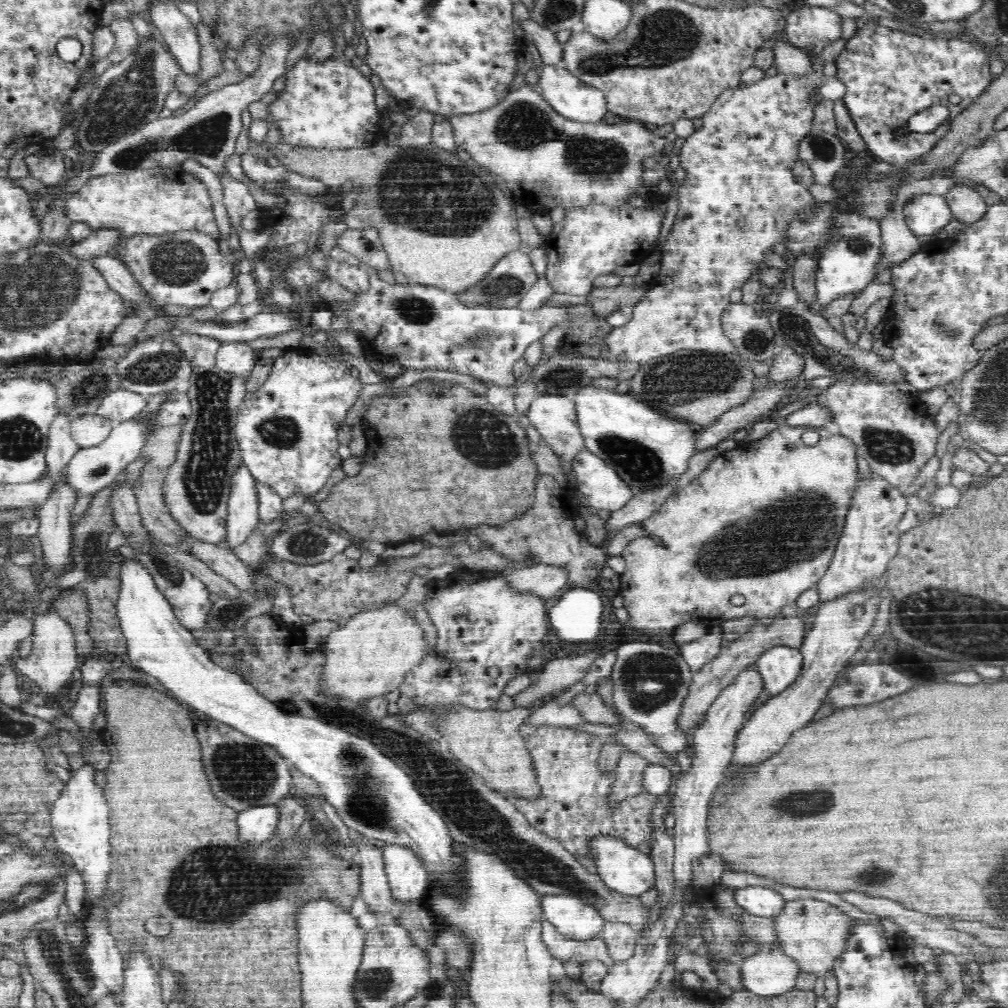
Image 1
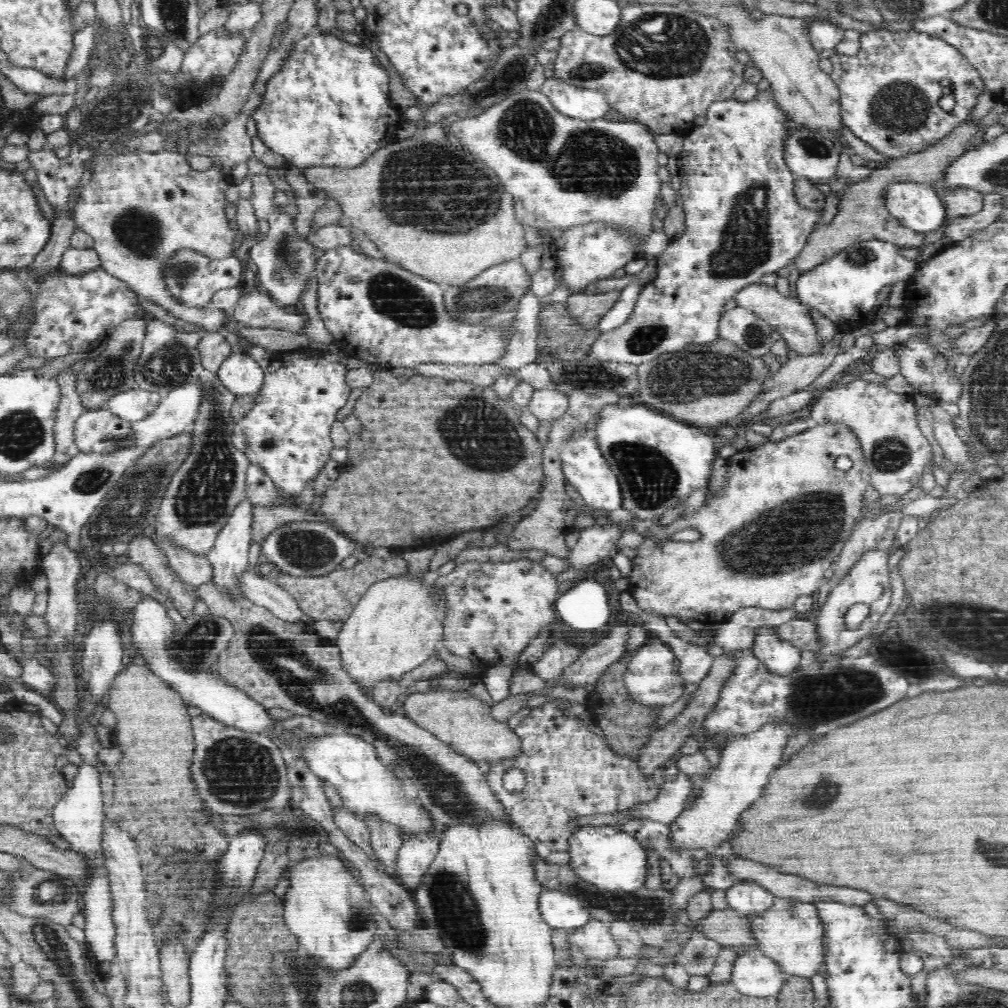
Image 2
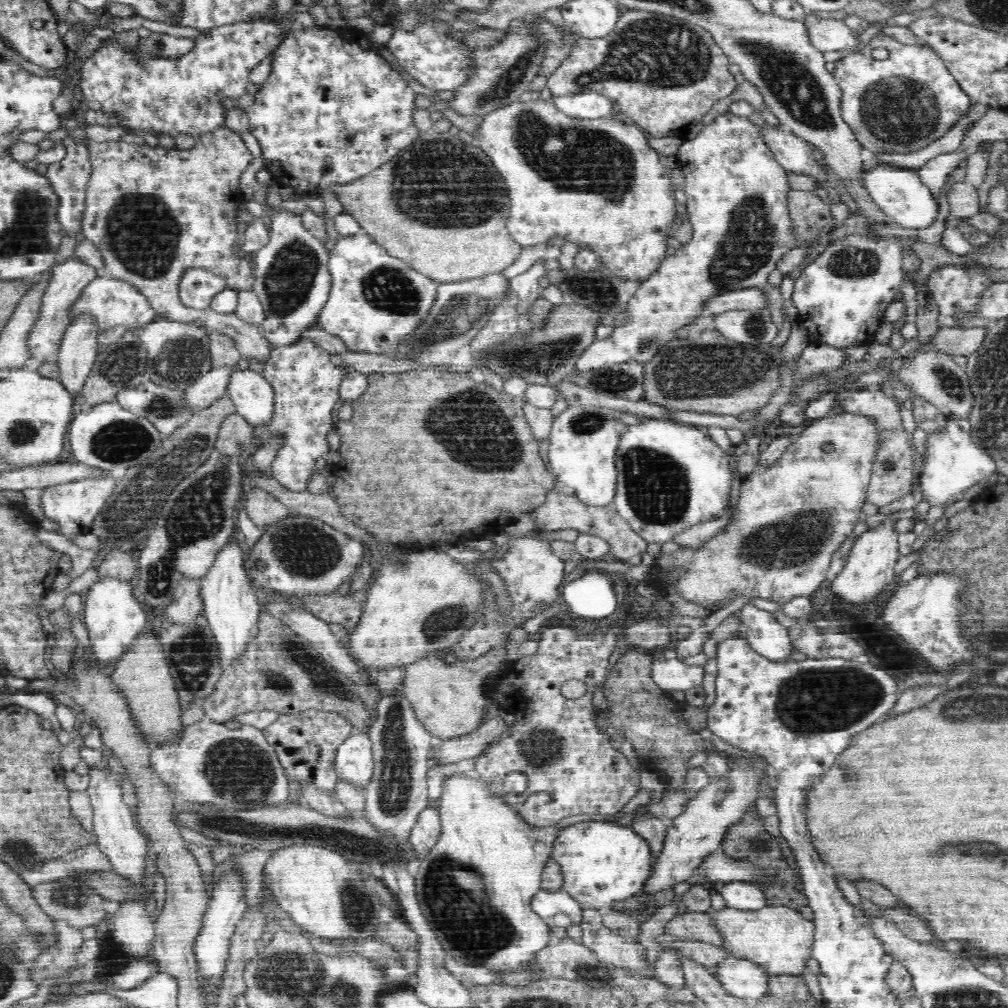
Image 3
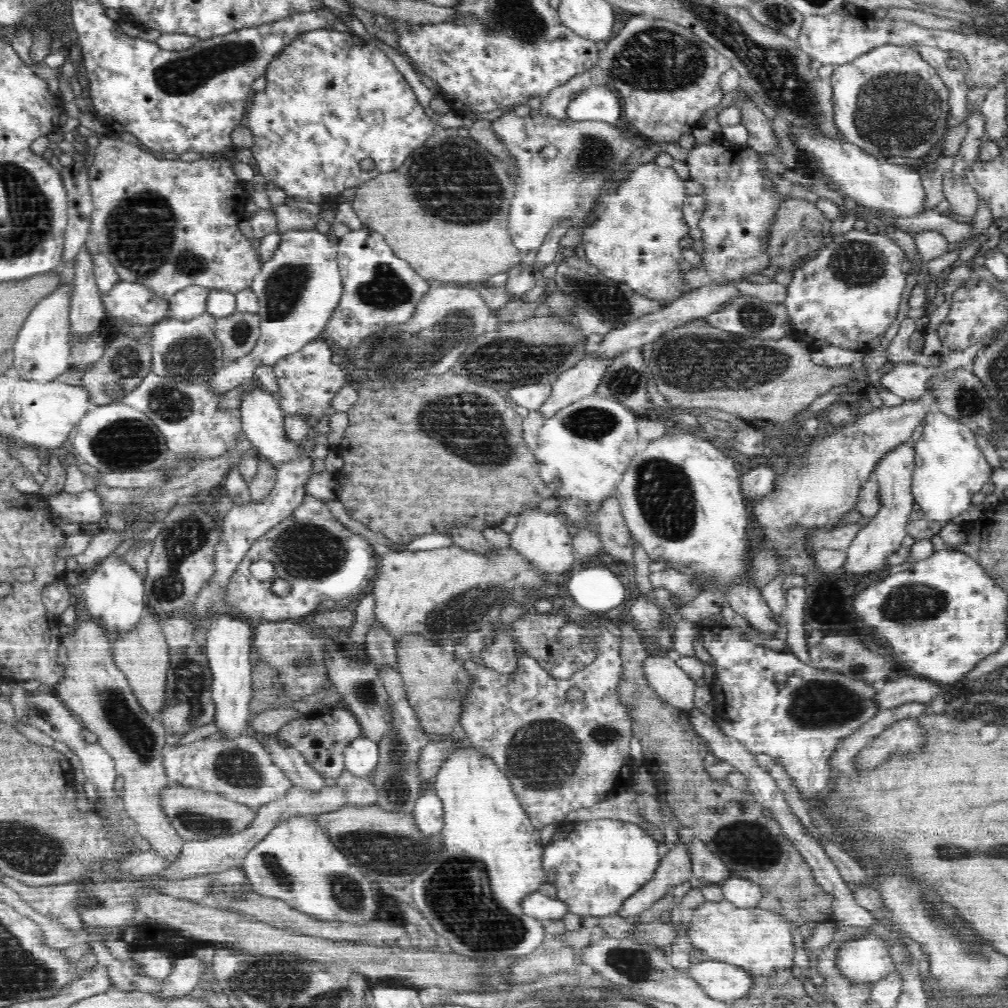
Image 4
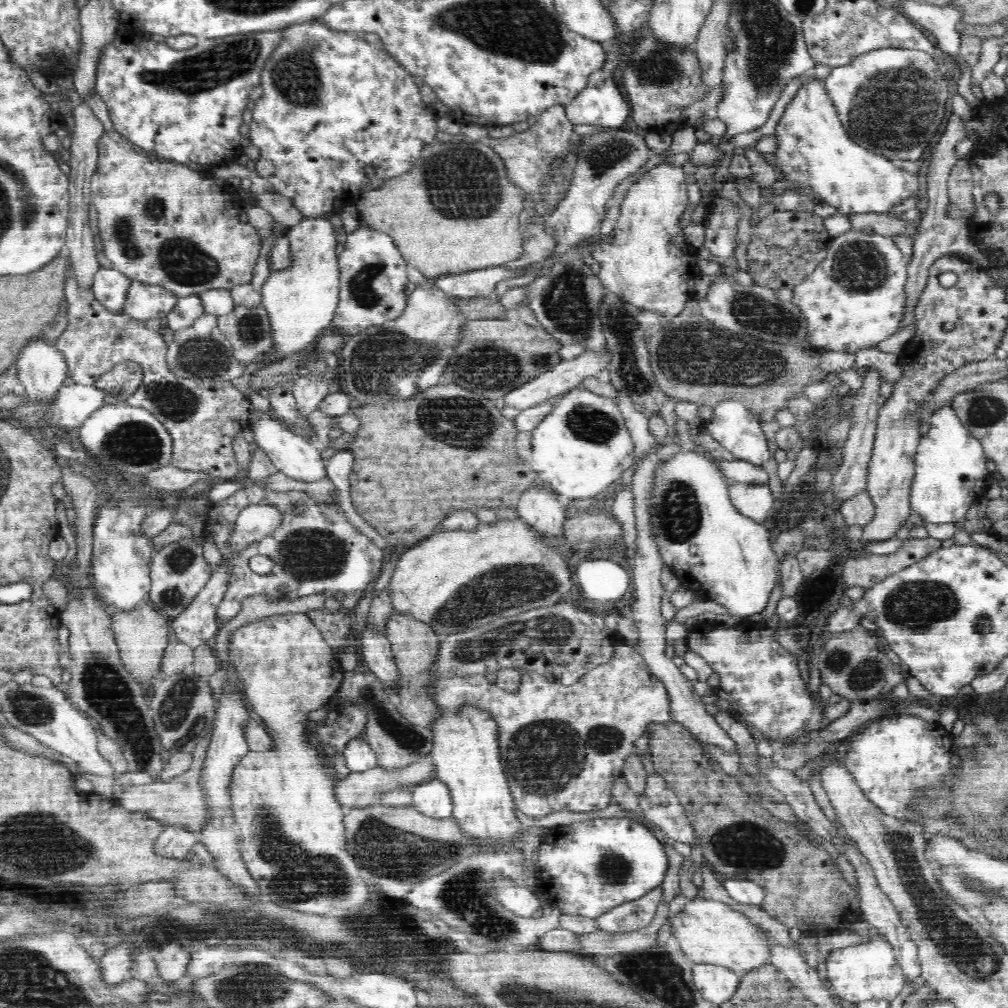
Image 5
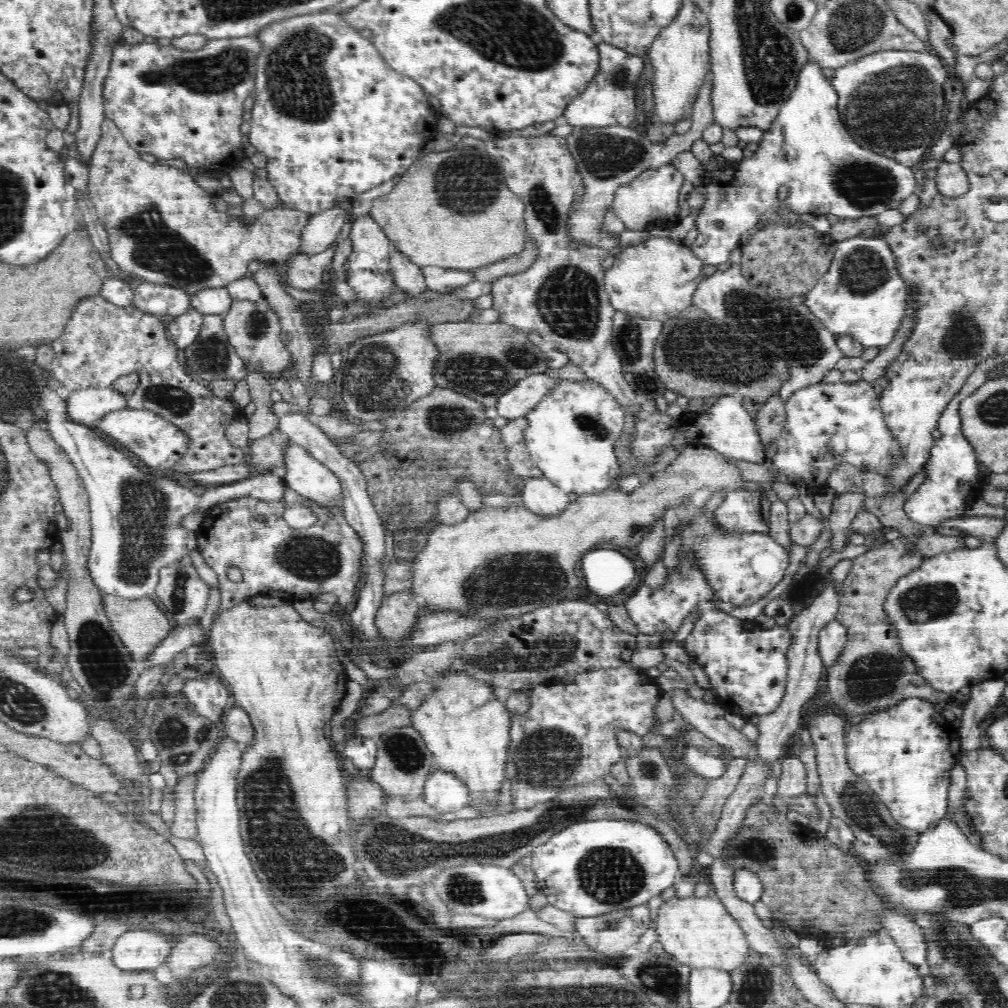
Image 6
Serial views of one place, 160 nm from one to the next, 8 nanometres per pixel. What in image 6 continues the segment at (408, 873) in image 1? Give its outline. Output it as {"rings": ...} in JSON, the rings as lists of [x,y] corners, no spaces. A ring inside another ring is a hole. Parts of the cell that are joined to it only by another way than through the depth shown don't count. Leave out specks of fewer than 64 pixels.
{"rings":[[[436,768],[426,778],[422,794],[423,800],[440,813],[466,808],[469,795],[458,778]]]}

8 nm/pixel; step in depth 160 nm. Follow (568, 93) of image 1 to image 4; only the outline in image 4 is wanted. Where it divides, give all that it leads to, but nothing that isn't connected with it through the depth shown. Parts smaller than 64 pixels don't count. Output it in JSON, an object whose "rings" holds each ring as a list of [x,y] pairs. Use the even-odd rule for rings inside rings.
{"rings":[[[596,86],[578,93],[567,106],[567,117],[576,121],[605,121],[616,124],[622,112],[621,100],[608,87]]]}

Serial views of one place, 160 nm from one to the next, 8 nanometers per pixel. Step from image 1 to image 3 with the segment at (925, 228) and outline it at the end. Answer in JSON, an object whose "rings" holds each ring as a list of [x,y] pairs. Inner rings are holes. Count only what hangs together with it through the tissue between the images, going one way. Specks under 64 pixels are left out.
{"rings":[[[879,164],[863,172],[864,185],[871,199],[890,220],[904,228],[926,228],[935,221],[939,205],[915,169]]]}

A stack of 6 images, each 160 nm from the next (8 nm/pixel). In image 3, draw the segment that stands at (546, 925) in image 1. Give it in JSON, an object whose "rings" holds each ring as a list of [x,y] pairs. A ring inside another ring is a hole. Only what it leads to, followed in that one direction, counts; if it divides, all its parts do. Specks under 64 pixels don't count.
{"rings":[[[589,909],[586,916],[580,922],[583,929],[583,936],[581,937],[581,944],[592,950],[597,955],[598,960],[602,963],[608,963],[626,969],[634,975],[640,977],[647,977],[648,979],[656,979],[655,964],[649,964],[647,960],[647,951],[639,942],[631,942],[622,936],[615,934],[612,930],[604,927],[602,924],[603,911]]]}

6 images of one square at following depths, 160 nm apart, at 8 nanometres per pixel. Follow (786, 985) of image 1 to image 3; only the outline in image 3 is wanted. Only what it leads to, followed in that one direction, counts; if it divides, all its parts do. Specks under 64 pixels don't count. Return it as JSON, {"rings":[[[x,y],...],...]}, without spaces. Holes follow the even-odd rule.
{"rings":[[[730,955],[712,974],[728,995],[758,1000],[769,994],[769,976],[762,966],[747,958]]]}

